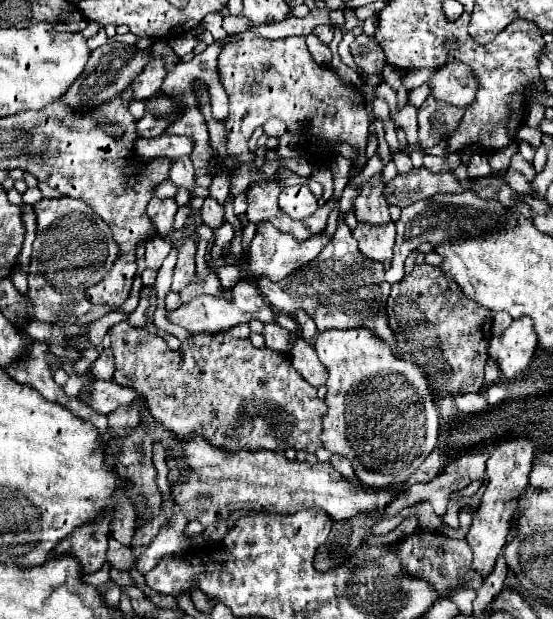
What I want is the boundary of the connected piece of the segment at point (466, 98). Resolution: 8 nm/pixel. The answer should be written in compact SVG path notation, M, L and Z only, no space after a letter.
M445 64L431 80L433 96L453 106L471 106L479 82L467 64Z

